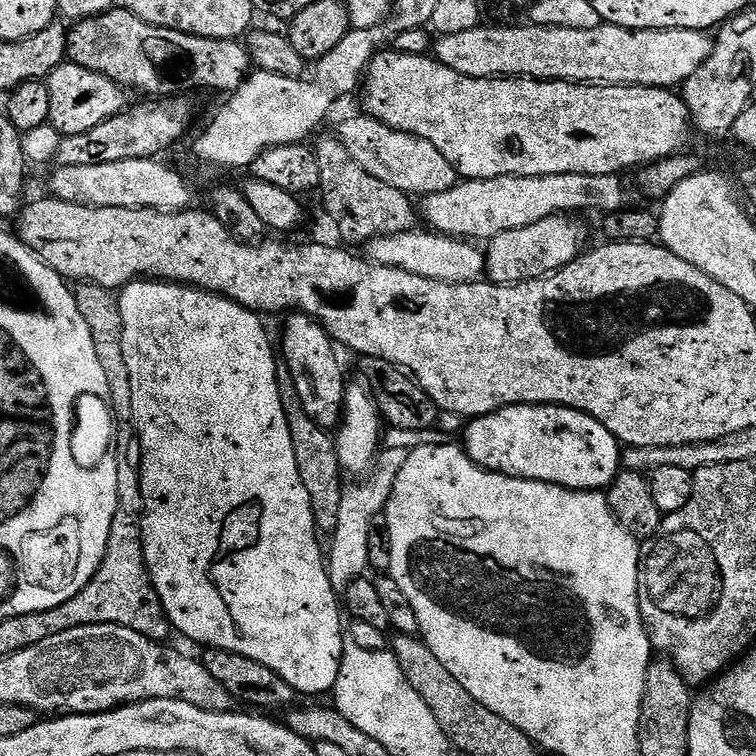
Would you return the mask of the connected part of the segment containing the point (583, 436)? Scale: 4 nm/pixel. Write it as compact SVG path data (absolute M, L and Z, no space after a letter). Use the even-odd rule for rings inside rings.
M515 404L485 416L469 419L467 424L468 429L464 432L462 447L477 466L485 468L488 472L500 472L503 476L513 476L519 480L537 480L547 484L557 484L563 488L570 488L578 492L595 492L607 489L612 481L616 479L617 474L622 471L622 445L619 440L614 438L614 434L610 434L610 430L606 430L606 426L602 426L602 422L590 418L584 412L579 412L573 408L564 408L561 404Z

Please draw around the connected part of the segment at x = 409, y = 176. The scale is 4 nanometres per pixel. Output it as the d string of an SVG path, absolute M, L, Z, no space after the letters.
M370 115L350 117L338 129L338 135L350 150L354 162L358 162L358 166L362 166L366 174L374 174L378 182L386 182L386 186L394 186L394 190L402 190L413 198L442 194L458 183L458 170L449 162L446 154L438 150L438 146L426 142L426 138L394 130Z

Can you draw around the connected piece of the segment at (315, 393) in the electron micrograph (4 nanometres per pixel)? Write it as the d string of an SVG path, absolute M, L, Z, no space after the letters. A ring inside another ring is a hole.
M292 314L285 320L288 321L284 324L282 360L286 369L294 376L306 414L317 423L318 427L335 429L344 414L346 379L344 380L344 372L340 369L340 360L336 357L337 349L334 347L334 341L313 316Z

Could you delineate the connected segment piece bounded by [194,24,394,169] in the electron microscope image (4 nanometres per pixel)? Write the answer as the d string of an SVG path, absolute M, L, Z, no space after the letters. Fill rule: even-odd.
M383 24L378 27L351 29L322 59L315 61L314 79L286 78L273 72L255 71L242 87L229 95L229 100L212 124L197 140L197 158L218 168L251 167L268 148L307 141L329 116L340 99L359 89L372 59L393 39L394 32Z

